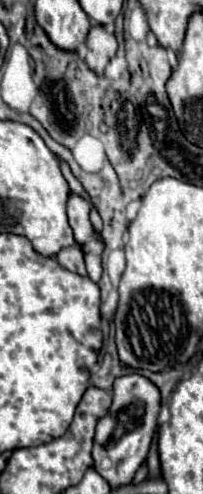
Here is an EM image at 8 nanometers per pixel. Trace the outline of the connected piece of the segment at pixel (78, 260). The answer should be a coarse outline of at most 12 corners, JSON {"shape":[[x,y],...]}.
{"shape":[[75,246],[63,248],[57,262],[69,272],[87,276],[83,254]]}

